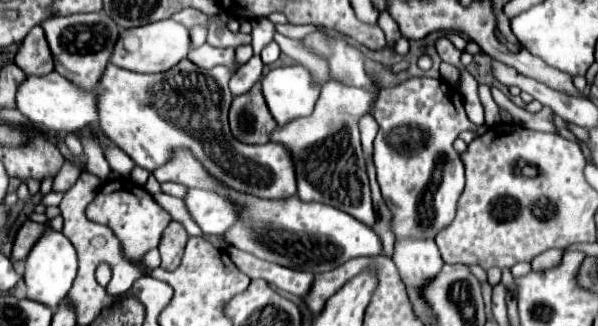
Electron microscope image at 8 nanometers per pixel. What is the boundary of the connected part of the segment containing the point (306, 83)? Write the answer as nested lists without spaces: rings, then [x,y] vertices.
[[[303,65],[271,69],[263,79],[263,95],[277,125],[313,113],[319,87],[311,83],[311,75]]]

